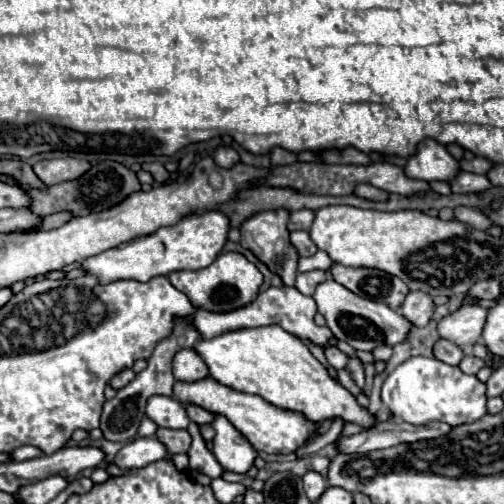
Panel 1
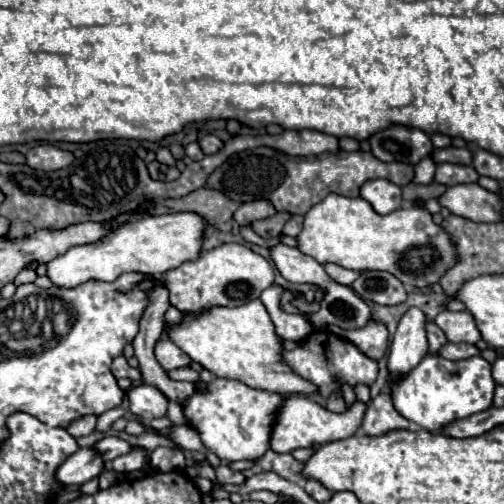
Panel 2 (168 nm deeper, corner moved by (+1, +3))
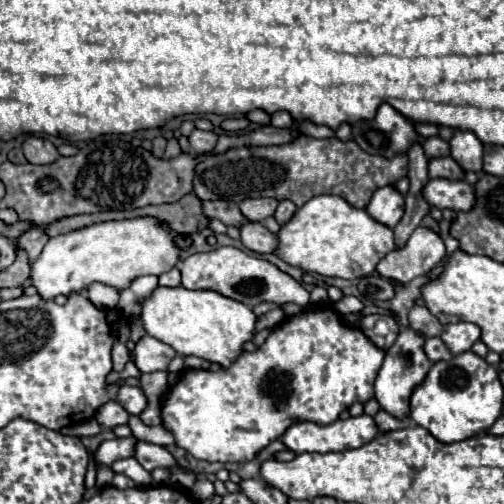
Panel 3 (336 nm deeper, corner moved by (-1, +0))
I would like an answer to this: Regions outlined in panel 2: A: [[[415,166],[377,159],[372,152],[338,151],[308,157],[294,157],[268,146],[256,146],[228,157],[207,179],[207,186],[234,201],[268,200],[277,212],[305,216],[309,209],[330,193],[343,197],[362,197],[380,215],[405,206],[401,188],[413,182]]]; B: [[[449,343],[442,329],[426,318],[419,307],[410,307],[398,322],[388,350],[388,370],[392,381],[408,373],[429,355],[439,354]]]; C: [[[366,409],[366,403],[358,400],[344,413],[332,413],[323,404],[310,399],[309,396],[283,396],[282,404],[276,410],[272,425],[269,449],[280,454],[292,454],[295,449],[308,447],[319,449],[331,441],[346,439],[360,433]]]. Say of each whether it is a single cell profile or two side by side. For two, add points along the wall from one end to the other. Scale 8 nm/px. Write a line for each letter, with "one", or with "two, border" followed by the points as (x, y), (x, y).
A: two, border (401, 187), (387, 179), (370, 179), (361, 186), (358, 192), (359, 195)
B: two, border (428, 319), (425, 324), (428, 353)
C: one

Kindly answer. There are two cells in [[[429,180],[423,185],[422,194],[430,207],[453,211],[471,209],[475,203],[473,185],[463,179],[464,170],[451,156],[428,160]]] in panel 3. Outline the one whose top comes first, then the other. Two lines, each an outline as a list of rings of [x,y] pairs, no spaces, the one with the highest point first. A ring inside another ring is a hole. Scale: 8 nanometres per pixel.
[[[451,156],[434,157],[428,160],[428,177],[447,178],[447,180],[463,179],[464,170]]]
[[[447,178],[429,179],[422,188],[422,194],[430,207],[438,210],[451,208],[453,211],[471,209],[475,203],[473,185],[460,180],[447,180]]]

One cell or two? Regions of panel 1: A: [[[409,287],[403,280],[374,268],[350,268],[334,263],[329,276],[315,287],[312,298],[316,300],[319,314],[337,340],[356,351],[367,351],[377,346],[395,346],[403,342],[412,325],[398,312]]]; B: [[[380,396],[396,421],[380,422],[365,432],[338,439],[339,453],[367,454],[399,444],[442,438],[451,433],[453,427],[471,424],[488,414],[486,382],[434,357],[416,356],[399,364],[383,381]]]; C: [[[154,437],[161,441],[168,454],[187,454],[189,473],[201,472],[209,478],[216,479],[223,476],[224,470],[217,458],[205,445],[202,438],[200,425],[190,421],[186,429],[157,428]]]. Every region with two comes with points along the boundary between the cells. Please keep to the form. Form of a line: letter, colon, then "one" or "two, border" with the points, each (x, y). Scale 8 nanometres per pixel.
A: two, border (329, 276), (349, 290), (359, 295), (382, 301), (397, 311)
B: two, border (396, 419), (399, 418), (416, 424), (438, 420), (446, 422), (452, 427)
C: two, border (186, 428), (191, 438), (186, 452)

